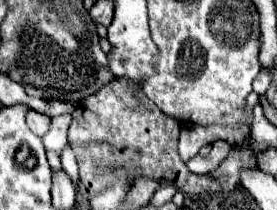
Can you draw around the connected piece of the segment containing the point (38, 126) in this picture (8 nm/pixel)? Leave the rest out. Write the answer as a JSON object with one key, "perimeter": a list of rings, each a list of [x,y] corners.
{"perimeter":[[[27,111],[27,125],[31,127],[31,131],[39,137],[43,137],[47,133],[47,127],[49,127],[51,119],[47,115],[39,115],[37,111]]]}

